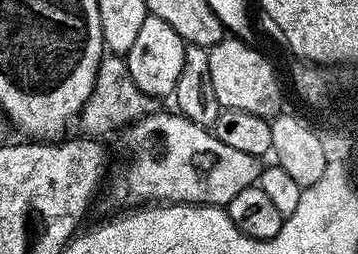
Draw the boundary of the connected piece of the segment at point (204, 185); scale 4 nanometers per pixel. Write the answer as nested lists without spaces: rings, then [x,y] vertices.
[[[156,111],[122,130],[127,162],[111,185],[107,201],[112,210],[139,207],[144,203],[227,206],[245,187],[256,184],[260,158],[225,147],[208,126],[198,125],[178,111]]]

